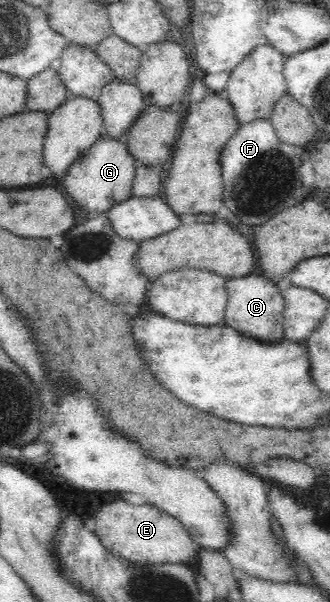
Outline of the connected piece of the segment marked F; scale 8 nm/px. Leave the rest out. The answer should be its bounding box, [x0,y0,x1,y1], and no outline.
[222,119,308,226]

